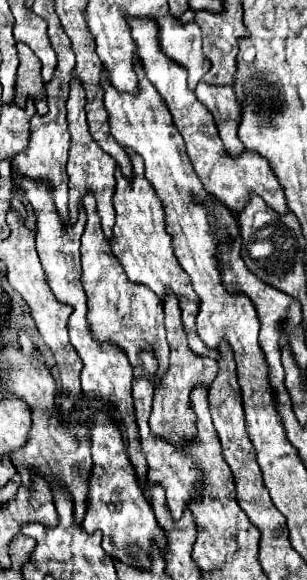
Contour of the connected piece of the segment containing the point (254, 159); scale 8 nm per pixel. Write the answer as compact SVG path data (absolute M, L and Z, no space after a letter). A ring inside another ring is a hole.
M131 19L129 25L133 25L133 39L139 45L139 57L143 61L145 75L153 83L157 93L163 97L163 101L167 103L167 107L169 107L169 111L173 115L173 125L179 129L179 133L185 139L187 155L189 155L189 159L191 159L191 163L195 167L195 173L203 181L205 191L215 195L221 203L225 203L235 213L241 213L245 209L245 205L249 203L251 193L257 193L259 197L265 199L265 203L271 209L285 215L289 211L287 205L285 205L285 193L283 193L281 183L275 177L269 161L265 161L265 157L261 157L261 155L257 155L253 151L245 151L239 157L229 157L225 153L223 143L219 139L219 133L217 133L217 127L215 127L213 115L207 111L207 107L203 103L197 101L195 93L189 91L189 87L187 87L187 71L183 67L179 67L177 63L173 63L159 49L155 21Z

